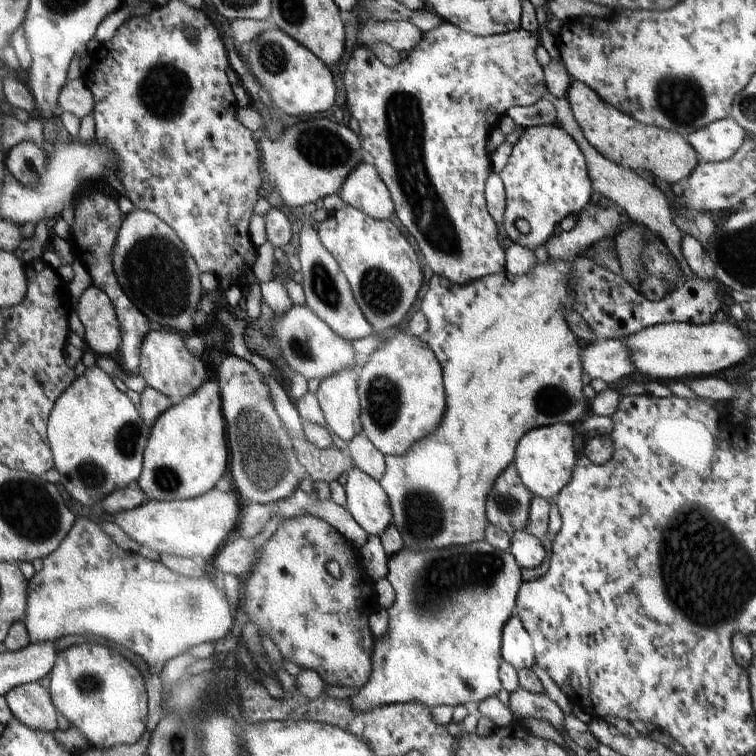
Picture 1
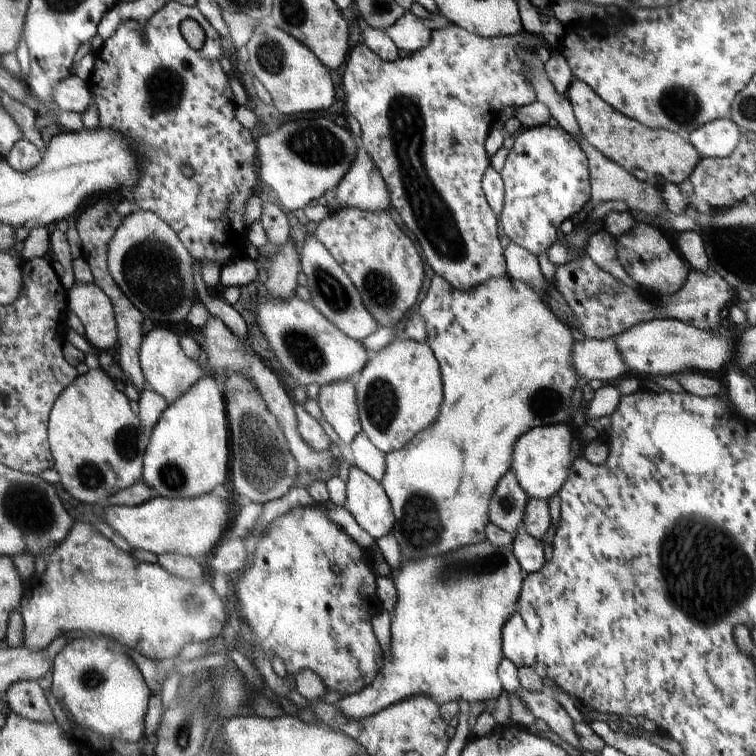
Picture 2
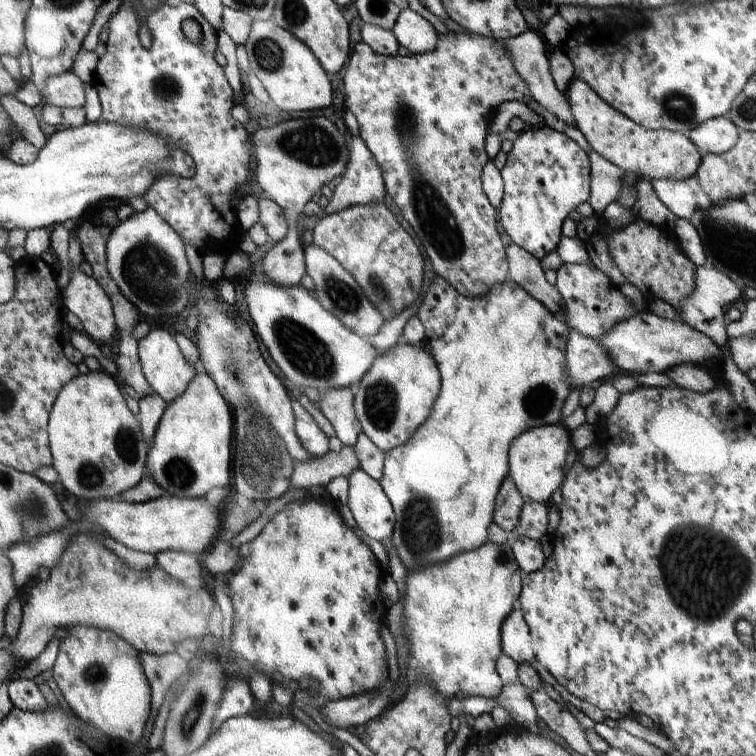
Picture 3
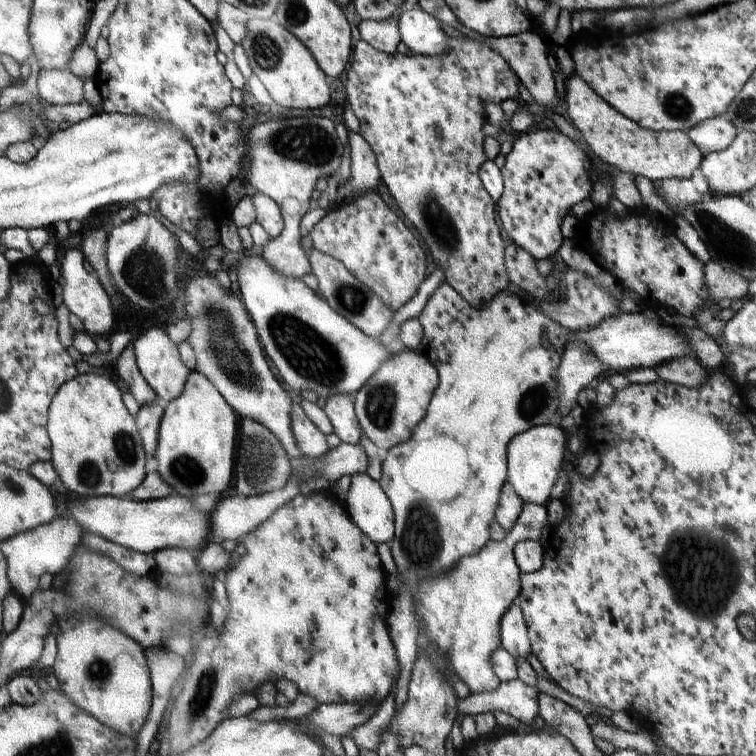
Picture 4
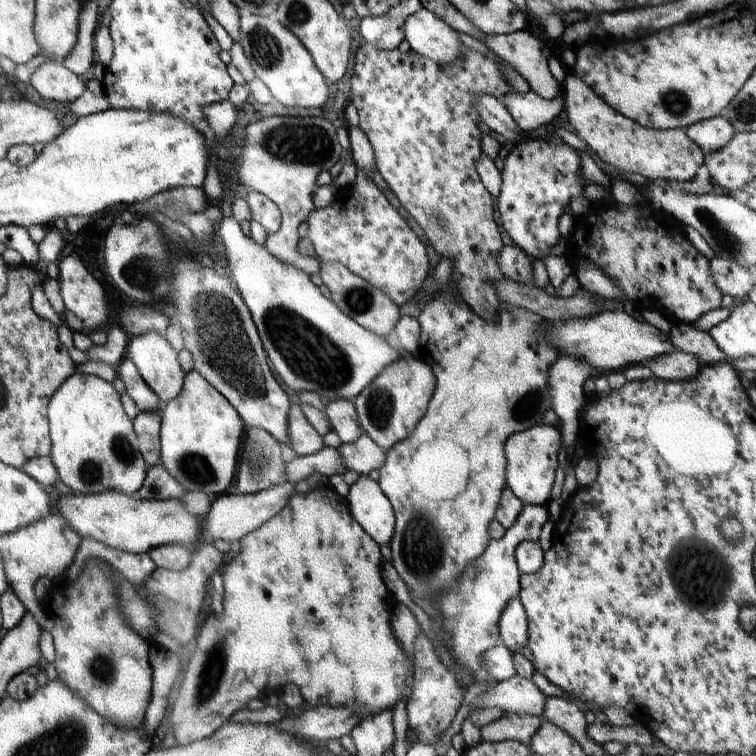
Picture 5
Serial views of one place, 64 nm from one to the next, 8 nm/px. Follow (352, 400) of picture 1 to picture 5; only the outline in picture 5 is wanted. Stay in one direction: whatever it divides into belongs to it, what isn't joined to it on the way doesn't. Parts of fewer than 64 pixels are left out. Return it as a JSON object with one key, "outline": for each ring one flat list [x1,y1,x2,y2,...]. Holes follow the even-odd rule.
{"outline":[[344,398,331,400,326,406,326,413,332,431,338,434,342,443,353,443,360,438,363,430,351,401]]}

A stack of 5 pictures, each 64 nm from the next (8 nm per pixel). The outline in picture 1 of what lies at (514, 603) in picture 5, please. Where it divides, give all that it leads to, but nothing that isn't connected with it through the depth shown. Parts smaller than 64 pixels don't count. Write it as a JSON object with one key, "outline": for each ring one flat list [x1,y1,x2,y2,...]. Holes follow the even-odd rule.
{"outline":[[516,615,510,617,502,629,501,655,516,670,530,669,535,662,532,639]]}

